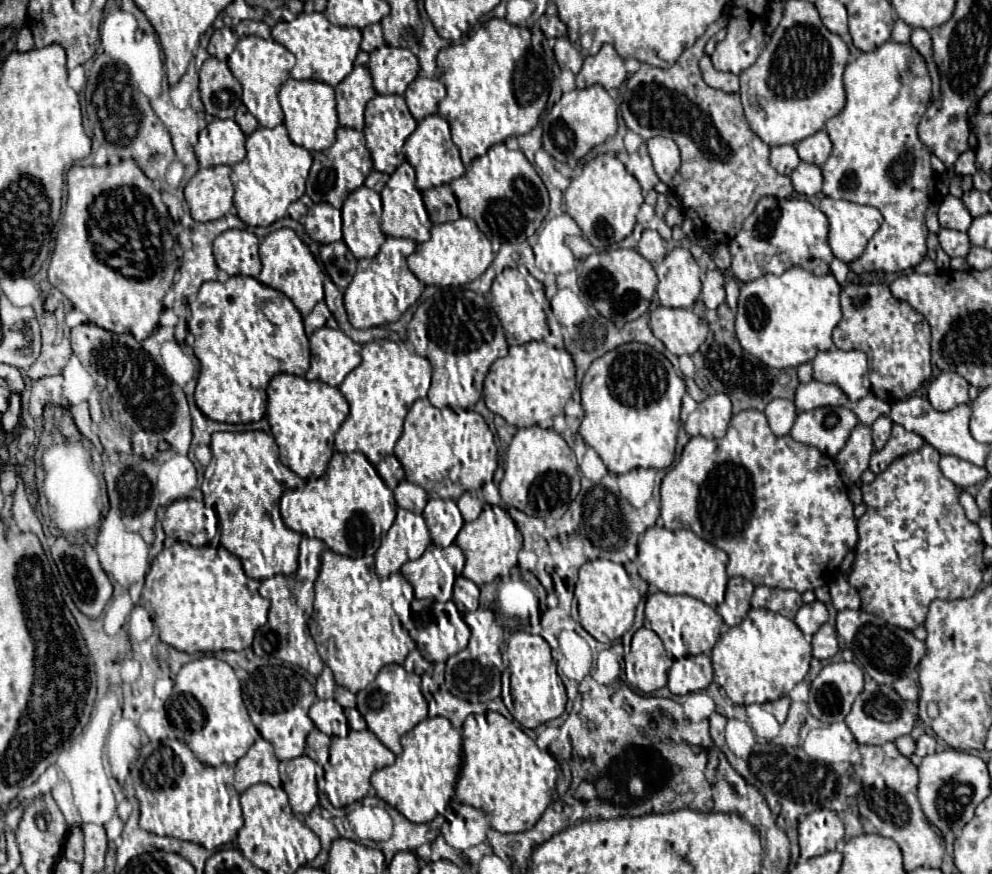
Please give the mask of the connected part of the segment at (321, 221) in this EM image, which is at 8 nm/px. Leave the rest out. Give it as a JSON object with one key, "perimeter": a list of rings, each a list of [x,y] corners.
{"perimeter":[[[327,202],[315,204],[305,216],[305,230],[311,240],[319,244],[331,244],[341,240],[341,214]]]}

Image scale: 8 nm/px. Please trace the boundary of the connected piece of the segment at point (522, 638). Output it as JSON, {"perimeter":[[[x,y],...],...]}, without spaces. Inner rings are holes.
{"perimeter":[[[515,632],[509,638],[507,651],[502,653],[505,670],[501,676],[501,698],[515,721],[525,728],[537,728],[565,712],[567,694],[557,674],[549,644],[535,634]]]}

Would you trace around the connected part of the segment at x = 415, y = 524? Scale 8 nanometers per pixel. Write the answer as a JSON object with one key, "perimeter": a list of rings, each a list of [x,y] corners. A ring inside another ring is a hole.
{"perimeter":[[[399,508],[393,526],[385,534],[379,550],[375,552],[375,572],[381,578],[399,572],[407,560],[419,558],[429,544],[431,536],[425,518]]]}

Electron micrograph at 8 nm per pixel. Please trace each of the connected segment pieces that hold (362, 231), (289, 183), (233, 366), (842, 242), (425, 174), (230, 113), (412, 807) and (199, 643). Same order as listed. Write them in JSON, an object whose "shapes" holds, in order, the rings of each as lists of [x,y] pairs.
{"shapes":[[[[361,186],[349,194],[341,212],[343,240],[347,234],[347,248],[357,260],[373,258],[387,238],[381,230],[381,196],[375,190]]],[[[285,126],[257,128],[247,138],[247,156],[233,166],[231,182],[235,188],[233,204],[237,216],[247,226],[271,226],[275,220],[287,216],[291,202],[305,194],[305,180],[311,168],[311,152],[289,140]]],[[[231,276],[225,282],[205,282],[199,288],[197,302],[190,304],[190,311],[189,332],[195,336],[193,352],[199,358],[195,404],[207,418],[227,424],[261,420],[267,410],[265,388],[269,380],[281,372],[295,376],[307,374],[311,352],[303,330],[303,318],[283,292],[273,290],[251,276]]],[[[825,196],[825,198],[821,198],[819,208],[829,218],[829,244],[833,248],[833,254],[835,254],[835,258],[839,258],[847,264],[857,260],[865,252],[869,240],[883,224],[881,212],[873,206],[861,206],[861,204],[853,204],[847,200],[833,200],[833,198]]],[[[431,114],[417,124],[415,132],[407,138],[407,142],[403,146],[403,154],[405,154],[407,162],[415,168],[416,186],[419,190],[449,184],[451,180],[465,174],[465,166],[459,158],[459,148],[451,140],[449,124],[439,114]]],[[[207,58],[199,70],[199,90],[205,112],[215,118],[233,118],[241,106],[241,84],[231,74],[227,62]]],[[[435,716],[403,734],[401,746],[403,752],[397,756],[395,764],[373,772],[371,786],[381,800],[399,810],[409,822],[431,822],[437,814],[445,812],[453,796],[461,768],[461,734],[447,722],[447,718]]],[[[175,542],[171,548],[165,548],[153,562],[151,562],[151,568],[145,576],[145,584],[143,584],[143,590],[141,590],[141,606],[149,612],[153,624],[157,624],[159,628],[159,636],[165,644],[181,650],[181,652],[219,652],[219,650],[245,650],[245,648],[251,648],[251,642],[253,642],[253,636],[257,632],[257,628],[261,628],[265,622],[267,622],[267,610],[269,610],[269,602],[259,594],[259,582],[257,580],[251,580],[245,576],[243,572],[243,566],[241,566],[241,560],[227,552],[223,546],[219,548],[213,548],[213,546],[191,546],[187,542]]]]}

